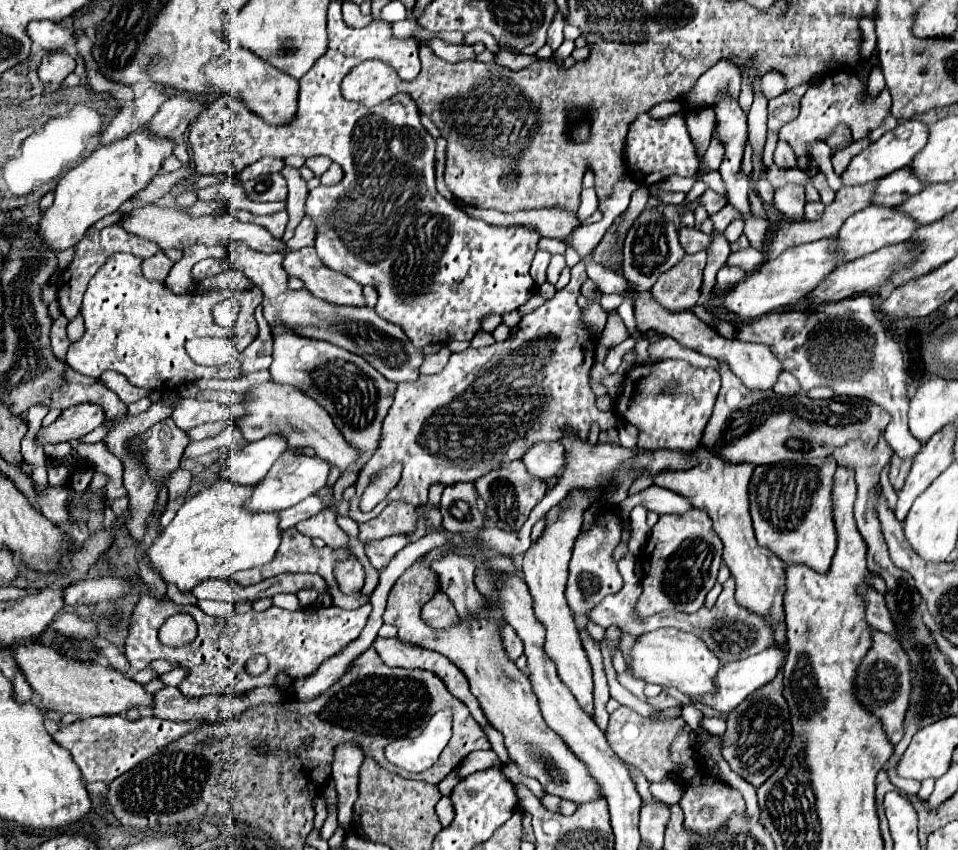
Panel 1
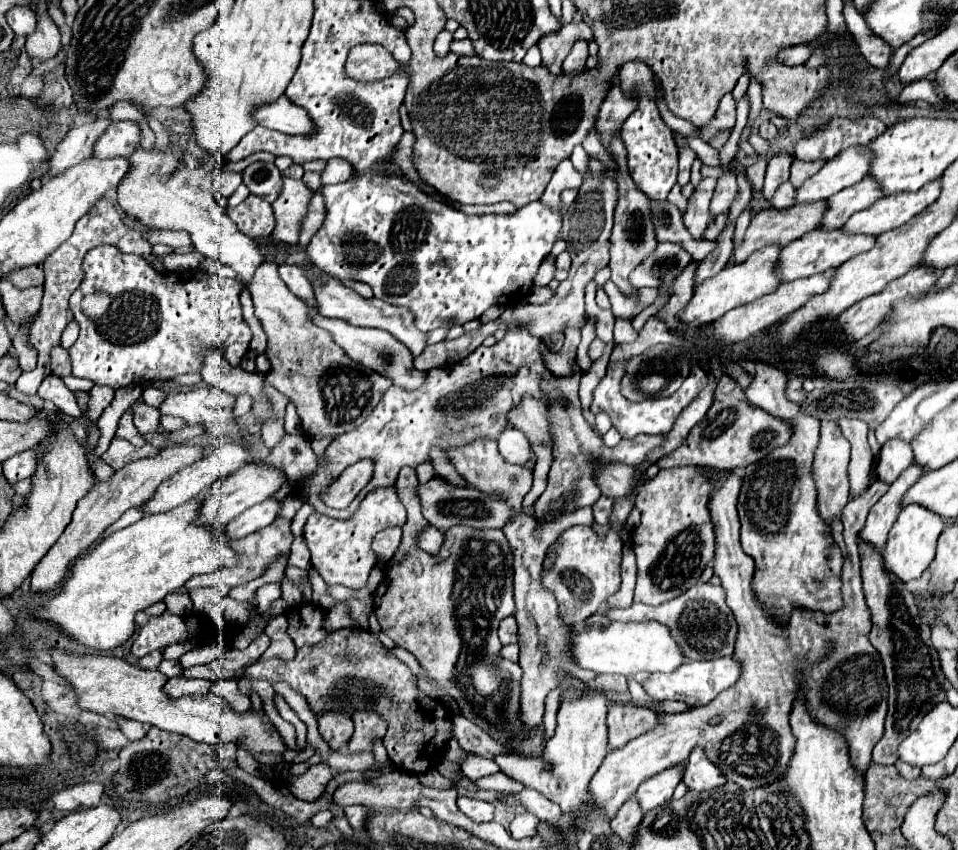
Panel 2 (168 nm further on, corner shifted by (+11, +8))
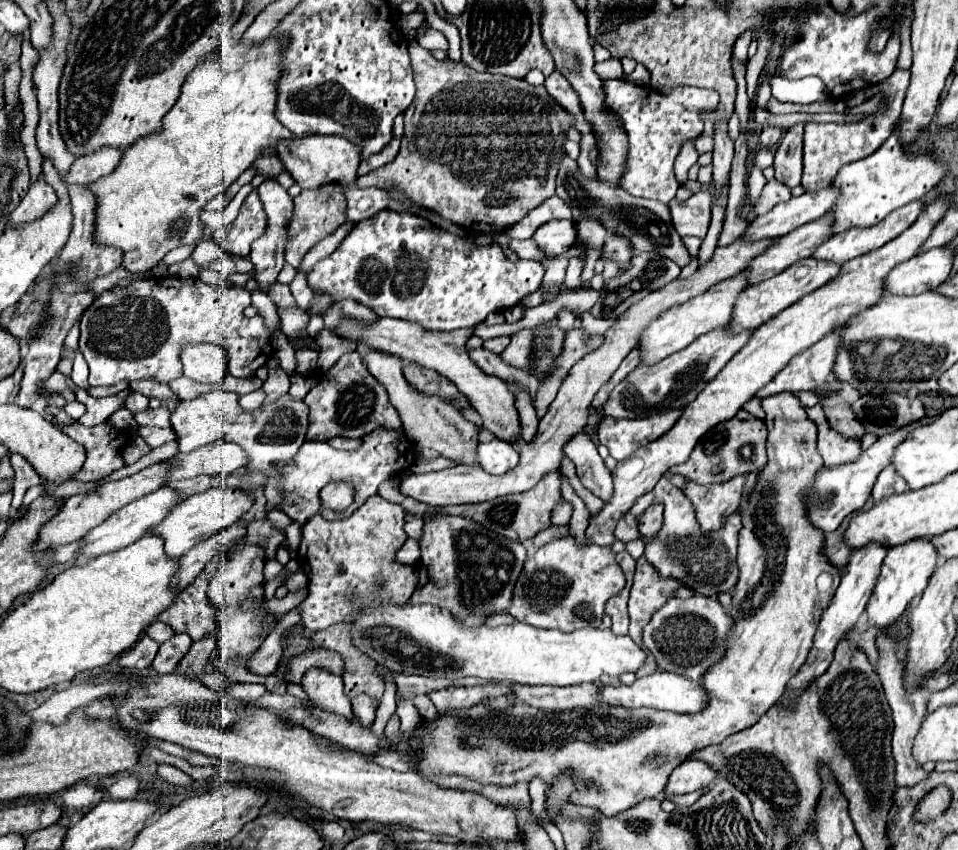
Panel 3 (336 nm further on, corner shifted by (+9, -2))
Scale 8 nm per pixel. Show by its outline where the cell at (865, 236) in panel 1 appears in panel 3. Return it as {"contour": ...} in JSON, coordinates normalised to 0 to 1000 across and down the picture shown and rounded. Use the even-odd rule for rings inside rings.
{"contour":[[[846,301],[846,304],[839,304],[839,306],[831,308],[831,311],[827,311],[818,320],[814,320],[814,322],[810,322],[810,325],[797,329],[797,332],[791,332],[791,334],[781,336],[772,346],[772,353],[768,358],[768,367],[766,367],[762,388],[764,391],[772,391],[777,386],[791,386],[793,381],[797,381],[800,376],[808,374],[812,367],[816,367],[818,362],[827,360],[829,355],[833,355],[841,346],[846,346],[852,339],[864,334],[868,327],[873,327],[877,322],[877,318],[879,318],[877,311],[871,311],[866,306],[854,306],[854,304],[848,304]]]}

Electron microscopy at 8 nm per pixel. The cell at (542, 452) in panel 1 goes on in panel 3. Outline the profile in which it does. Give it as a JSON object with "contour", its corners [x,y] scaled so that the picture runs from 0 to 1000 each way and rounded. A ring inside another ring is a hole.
{"contour":[[[516,515],[499,525],[499,544],[511,558],[526,558],[541,546],[541,529],[537,522]]]}

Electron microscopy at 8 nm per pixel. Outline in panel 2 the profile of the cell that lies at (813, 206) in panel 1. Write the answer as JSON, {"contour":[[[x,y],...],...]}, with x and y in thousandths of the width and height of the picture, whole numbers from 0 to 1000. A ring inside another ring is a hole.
{"contour":[[[818,214],[808,226],[808,235],[804,235],[804,240],[812,247],[814,245],[825,245],[825,242],[829,242],[829,228],[831,228],[831,221],[825,214]]]}

